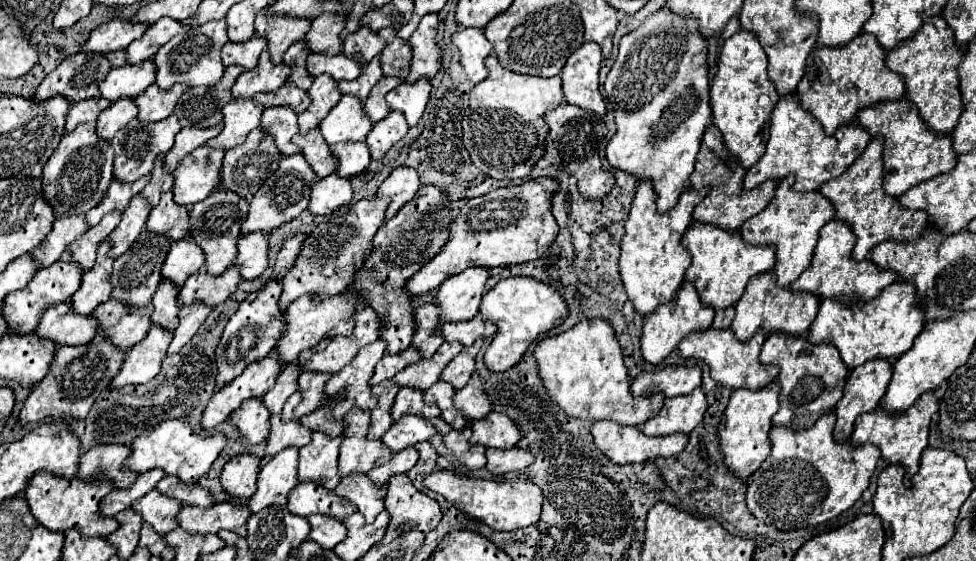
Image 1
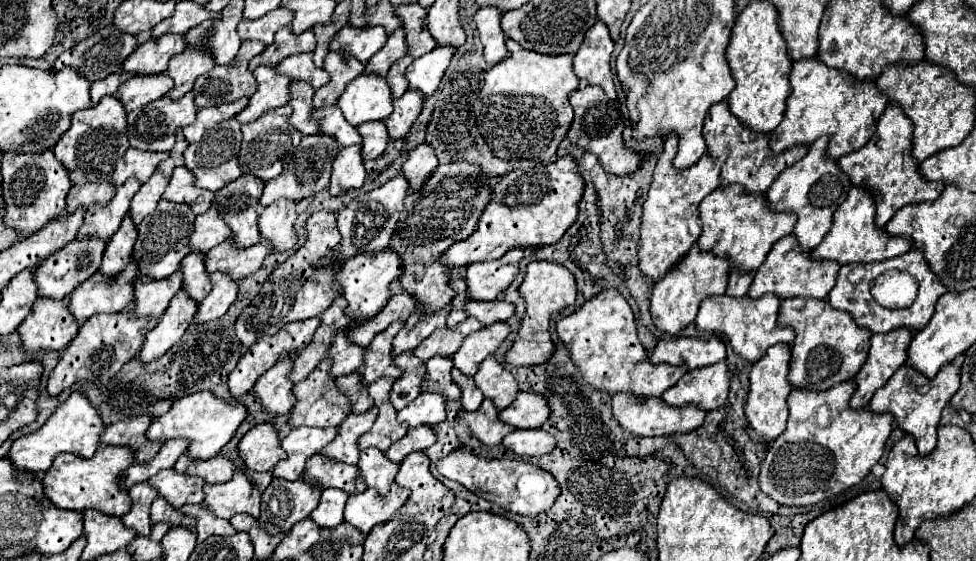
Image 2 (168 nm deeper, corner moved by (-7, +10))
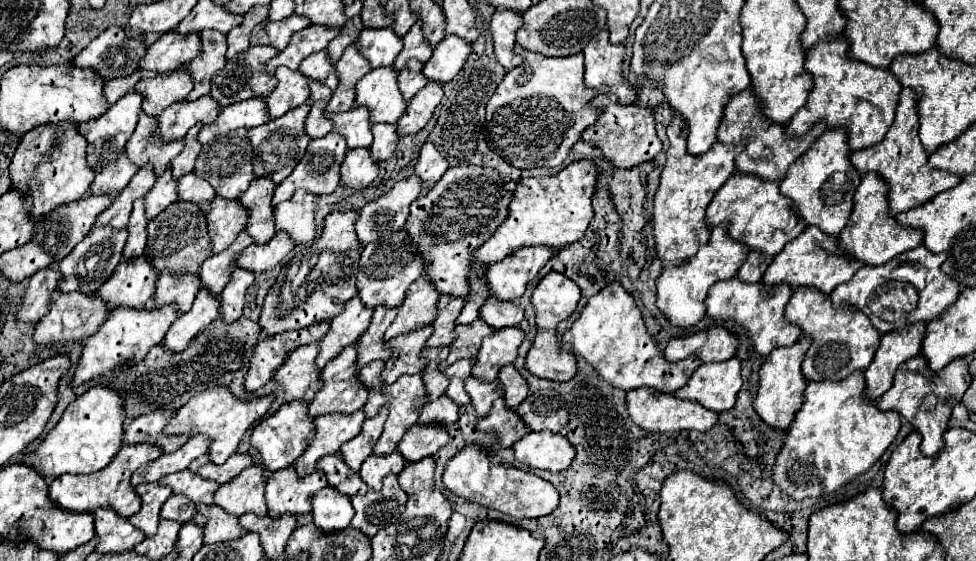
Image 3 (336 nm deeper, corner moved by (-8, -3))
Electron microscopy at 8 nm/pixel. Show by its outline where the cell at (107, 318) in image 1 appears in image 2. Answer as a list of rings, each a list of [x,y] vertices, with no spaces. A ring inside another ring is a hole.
[[[177,271],[165,279],[139,277],[135,281],[135,309],[133,309],[133,313],[137,317],[151,315],[151,317],[159,319],[179,289],[183,289],[181,271]]]

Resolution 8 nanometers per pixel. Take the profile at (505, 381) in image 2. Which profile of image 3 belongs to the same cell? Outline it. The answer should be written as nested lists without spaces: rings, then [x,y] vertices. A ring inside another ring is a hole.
[[[504,366],[498,374],[498,380],[502,382],[504,388],[504,400],[506,400],[506,408],[514,410],[518,408],[518,404],[528,396],[528,384],[526,380],[520,376],[520,372],[514,366]]]

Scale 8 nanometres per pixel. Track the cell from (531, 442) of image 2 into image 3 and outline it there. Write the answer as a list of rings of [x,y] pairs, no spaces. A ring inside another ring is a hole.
[[[530,432],[522,436],[512,448],[518,462],[550,472],[564,470],[574,460],[572,444],[564,436],[550,432]]]

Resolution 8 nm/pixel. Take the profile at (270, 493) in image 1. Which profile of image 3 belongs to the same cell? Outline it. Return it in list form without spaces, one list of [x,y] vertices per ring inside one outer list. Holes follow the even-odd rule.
[[[358,410],[354,414],[326,414],[322,418],[314,420],[316,434],[302,452],[302,456],[296,460],[294,468],[300,478],[316,470],[316,462],[326,454],[336,454],[340,446],[348,440],[352,440],[364,422],[364,410]]]

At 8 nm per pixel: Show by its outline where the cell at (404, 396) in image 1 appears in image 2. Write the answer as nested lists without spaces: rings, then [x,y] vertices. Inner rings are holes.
[[[433,357],[427,361],[427,379],[423,391],[443,391],[447,401],[461,397],[461,387],[451,379],[451,357]]]

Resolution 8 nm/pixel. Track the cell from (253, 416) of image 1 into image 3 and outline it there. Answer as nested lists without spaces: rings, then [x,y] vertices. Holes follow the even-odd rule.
[[[318,344],[298,346],[286,362],[274,372],[272,380],[282,386],[284,402],[290,404],[294,400],[302,400],[310,404],[320,386],[320,374],[316,372],[314,360],[318,356]],[[314,382],[314,386],[312,386]]]

